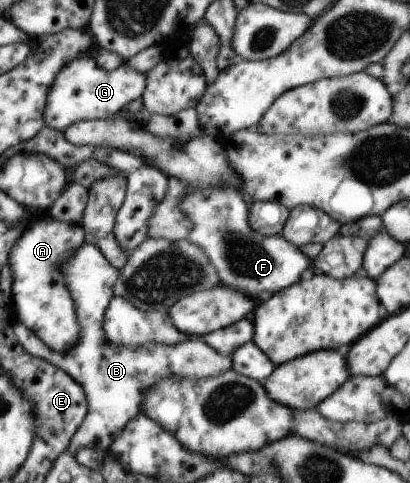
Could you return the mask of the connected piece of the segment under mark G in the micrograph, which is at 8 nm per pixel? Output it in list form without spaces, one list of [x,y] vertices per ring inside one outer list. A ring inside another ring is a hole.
[[[93,53],[89,57],[77,56],[75,60],[69,60],[68,64],[60,69],[56,79],[53,80],[52,87],[49,88],[43,113],[44,124],[62,132],[68,125],[77,123],[79,120],[113,116],[133,100],[139,100],[145,87],[147,87],[146,72],[138,72],[125,63],[113,71],[103,71],[97,67]]]

